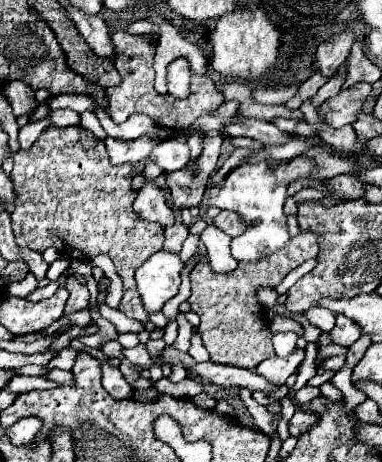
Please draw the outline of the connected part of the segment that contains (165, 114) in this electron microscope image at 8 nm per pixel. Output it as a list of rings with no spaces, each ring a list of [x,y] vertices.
[[[116,31],[112,35],[114,47],[116,47],[116,57],[114,57],[114,67],[118,69],[122,83],[118,87],[106,89],[108,95],[108,115],[112,117],[114,123],[124,123],[132,113],[144,113],[148,115],[156,125],[168,127],[176,133],[186,131],[198,117],[208,115],[210,111],[218,109],[226,99],[218,91],[218,87],[212,83],[210,77],[196,75],[192,73],[190,81],[190,95],[186,99],[176,99],[170,93],[160,95],[154,89],[154,55],[156,55],[156,39],[152,37],[142,37],[142,35],[132,35],[128,31]]]

